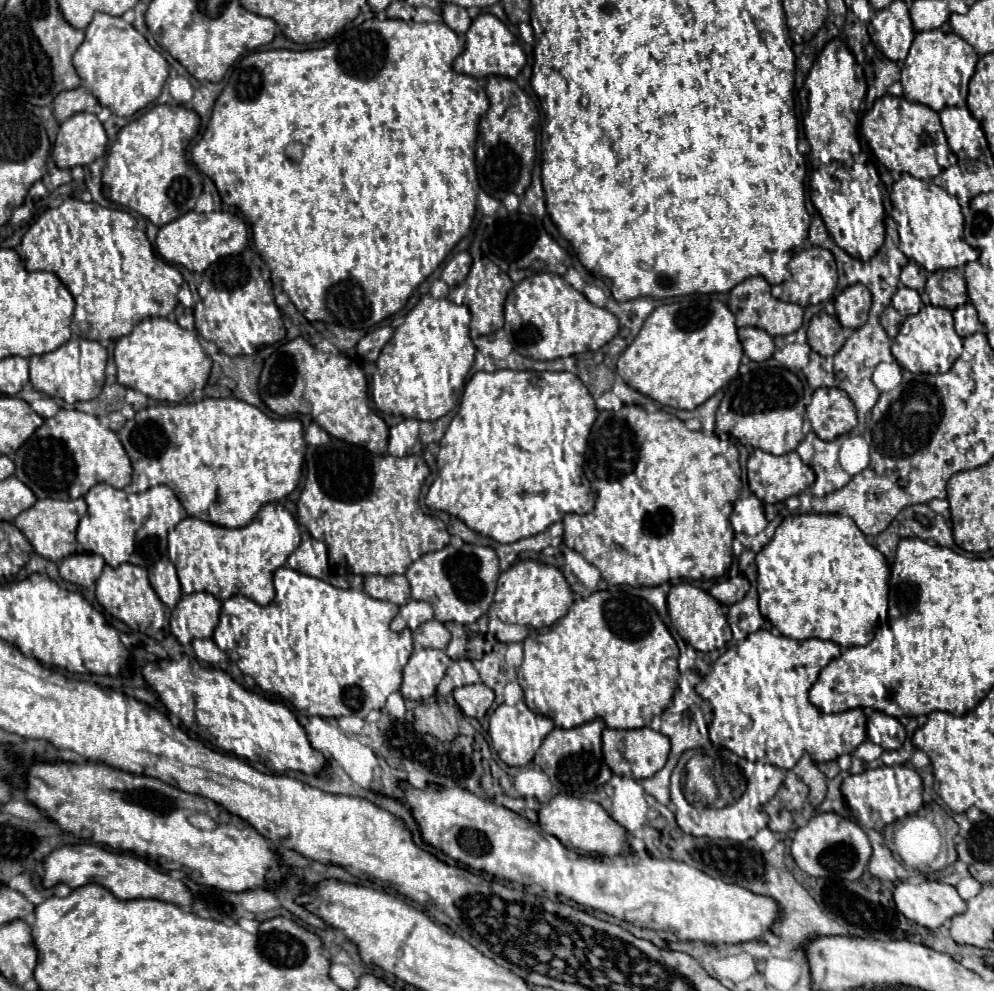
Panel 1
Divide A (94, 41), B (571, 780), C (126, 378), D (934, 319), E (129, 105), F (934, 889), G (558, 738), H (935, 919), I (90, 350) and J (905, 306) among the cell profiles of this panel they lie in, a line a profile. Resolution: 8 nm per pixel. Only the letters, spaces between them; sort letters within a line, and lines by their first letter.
A E
B G
C
D
F H
I
J

